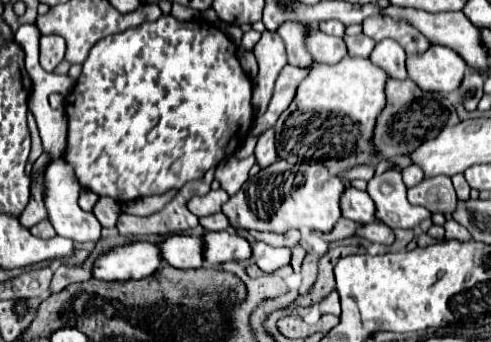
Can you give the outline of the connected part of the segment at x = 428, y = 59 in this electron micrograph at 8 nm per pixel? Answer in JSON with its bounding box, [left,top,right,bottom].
[407,44,467,92]

